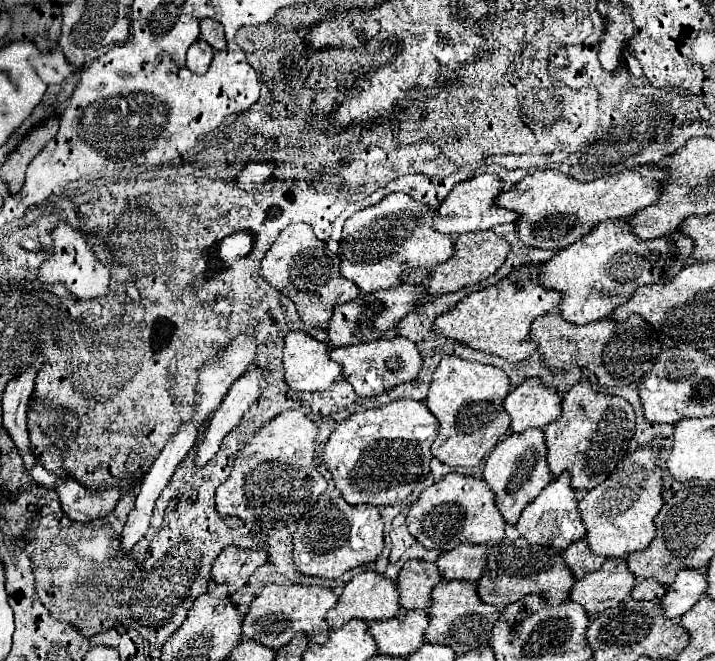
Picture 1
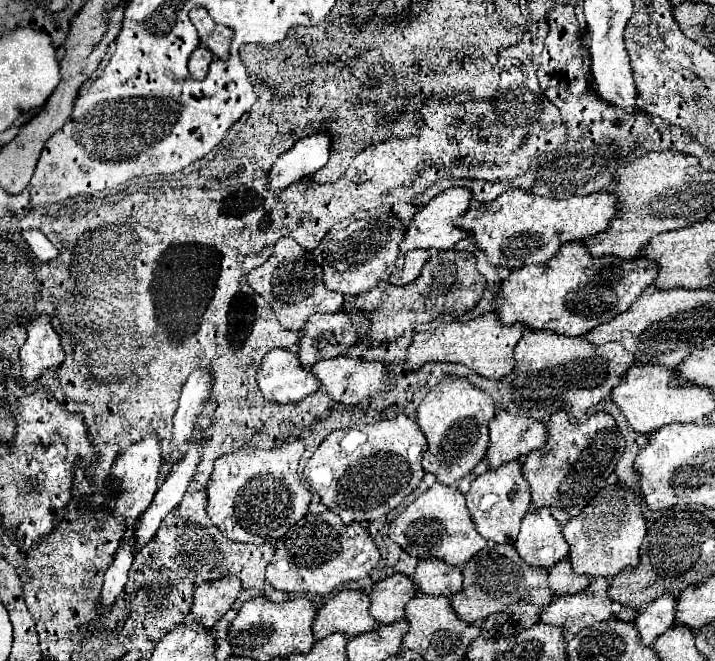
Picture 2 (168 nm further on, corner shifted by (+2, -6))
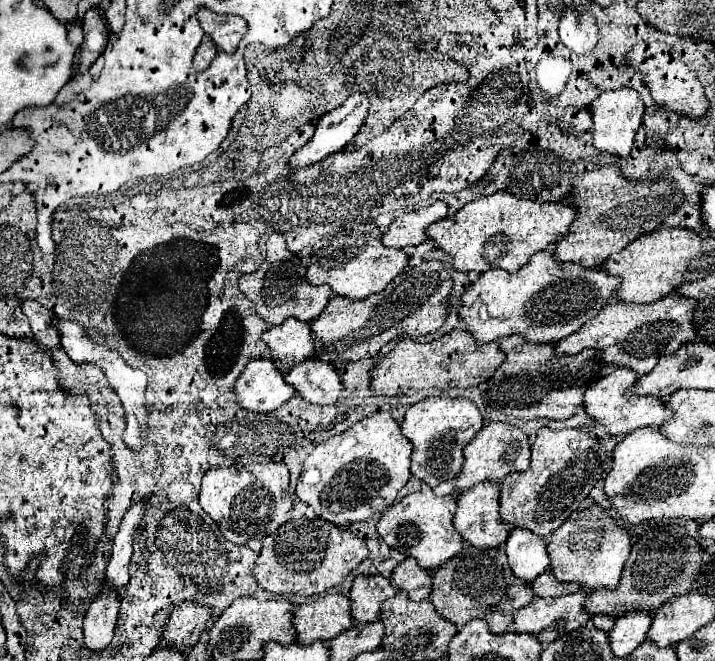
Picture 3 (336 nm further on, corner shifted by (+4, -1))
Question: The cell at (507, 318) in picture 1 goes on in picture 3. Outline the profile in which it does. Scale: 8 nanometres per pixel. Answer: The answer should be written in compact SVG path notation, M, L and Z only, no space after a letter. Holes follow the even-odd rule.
M457 328L425 344L405 338L379 362L375 370L371 370L371 388L375 394L393 396L403 394L409 388L449 390L453 386L477 386L481 382L487 382L491 374L501 366L501 362L503 352L499 350L499 342L475 346L475 338L471 338L467 330Z

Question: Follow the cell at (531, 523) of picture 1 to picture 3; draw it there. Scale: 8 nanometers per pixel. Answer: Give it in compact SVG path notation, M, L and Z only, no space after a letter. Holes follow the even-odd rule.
M523 528L511 530L505 542L505 552L515 576L527 582L533 582L539 574L543 574L551 562L545 538L539 538L537 534L531 534L531 530Z

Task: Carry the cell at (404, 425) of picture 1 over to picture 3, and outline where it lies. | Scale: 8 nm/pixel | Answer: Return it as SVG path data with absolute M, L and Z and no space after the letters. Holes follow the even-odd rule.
M377 412L323 444L333 460L305 460L295 492L317 516L337 526L349 528L353 522L369 520L373 514L387 510L411 478L411 442L403 438L401 426L389 412Z

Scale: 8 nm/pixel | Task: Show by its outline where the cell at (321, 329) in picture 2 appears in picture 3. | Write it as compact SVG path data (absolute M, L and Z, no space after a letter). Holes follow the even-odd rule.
M289 318L285 324L273 326L263 334L263 340L271 350L273 362L283 372L311 358L311 350L315 350L315 338L311 338L311 322L299 322L297 318Z

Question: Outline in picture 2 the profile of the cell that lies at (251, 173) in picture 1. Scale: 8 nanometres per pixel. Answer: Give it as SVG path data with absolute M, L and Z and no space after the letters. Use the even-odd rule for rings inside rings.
M317 131L311 137L299 139L273 165L269 173L269 191L281 191L319 171L329 161L331 141L333 137L327 131Z

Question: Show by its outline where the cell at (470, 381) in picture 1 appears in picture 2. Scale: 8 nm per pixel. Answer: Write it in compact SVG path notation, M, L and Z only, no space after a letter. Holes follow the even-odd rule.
M447 377L433 391L429 391L417 409L417 425L427 437L427 451L423 453L423 471L437 477L439 483L455 485L461 477L473 471L483 459L489 445L487 425L495 417L495 403L481 389L475 389L467 379Z

